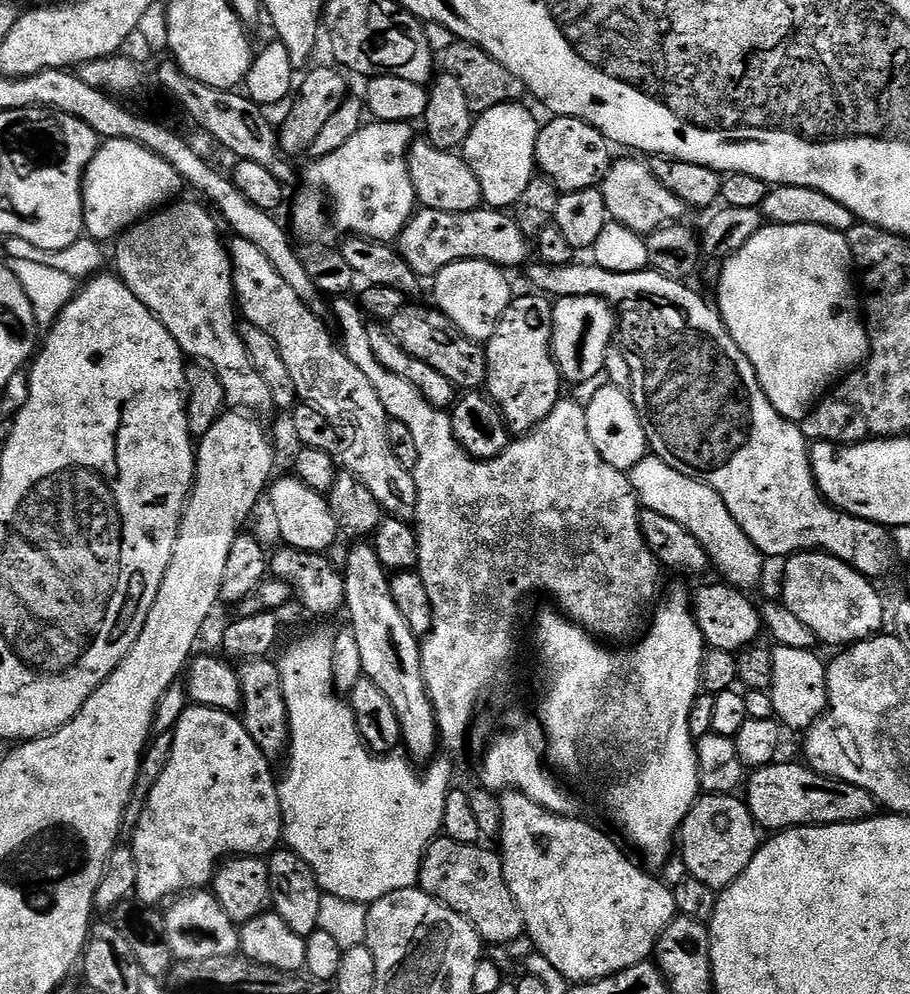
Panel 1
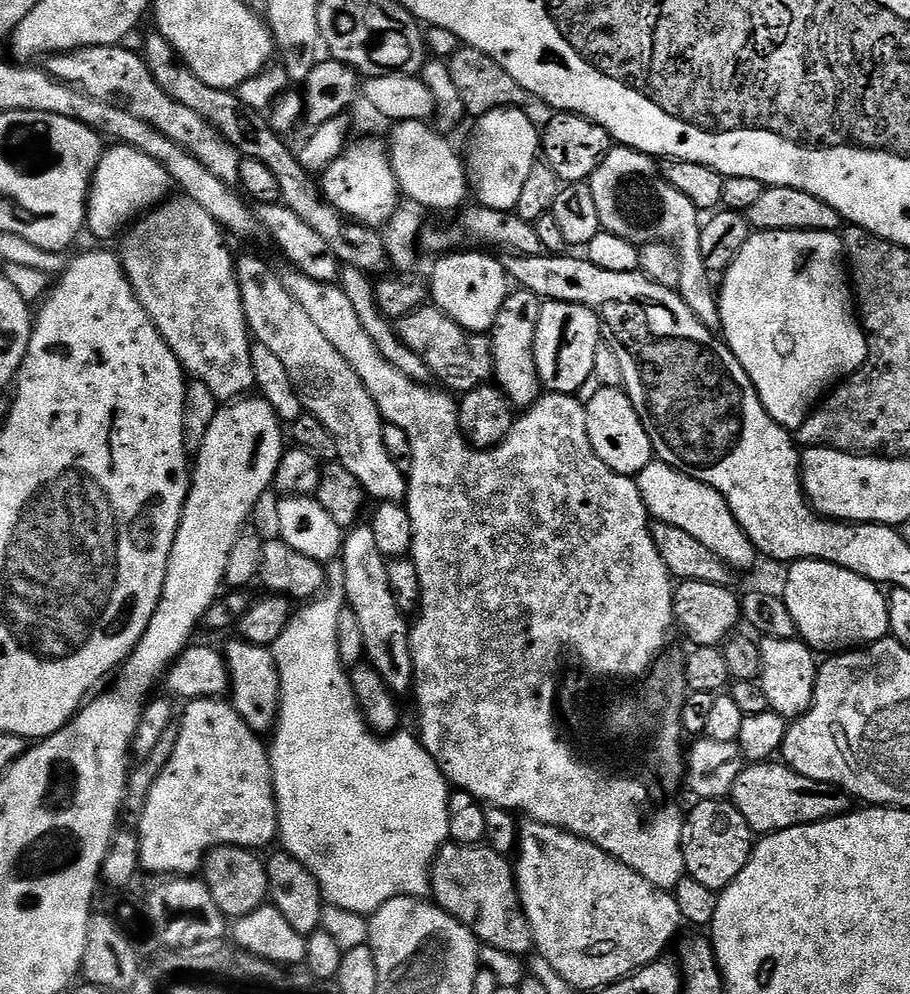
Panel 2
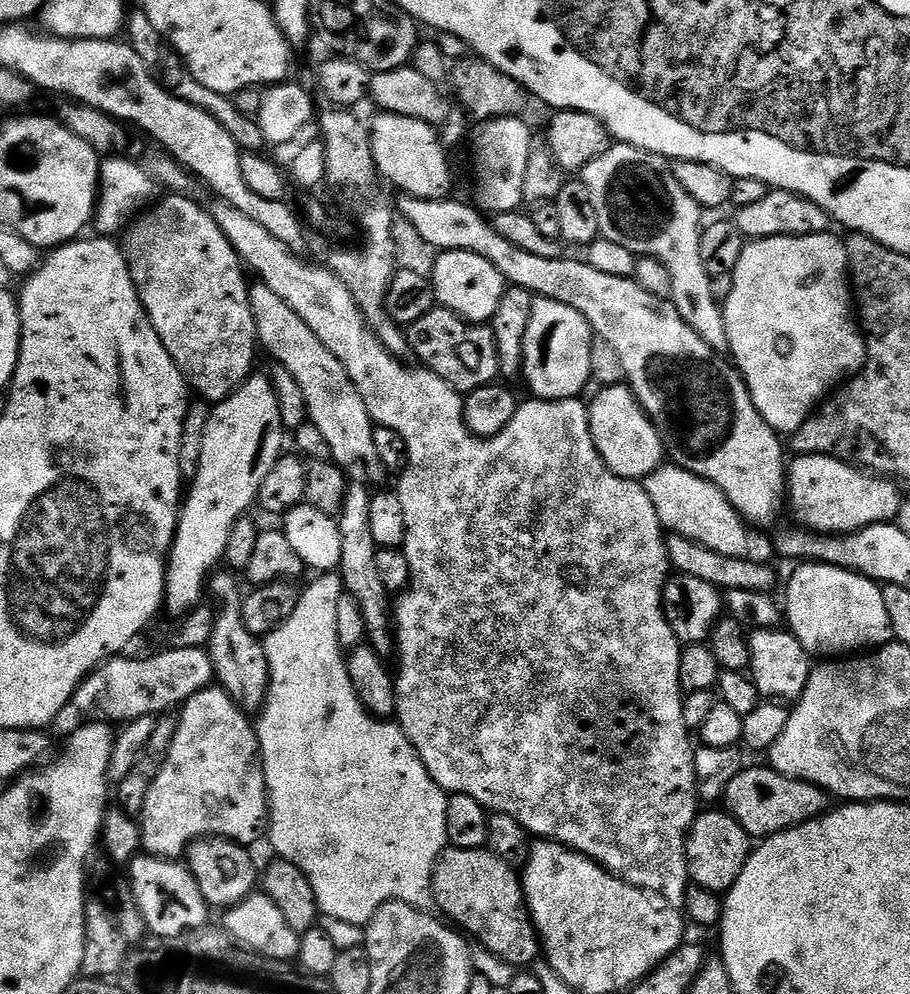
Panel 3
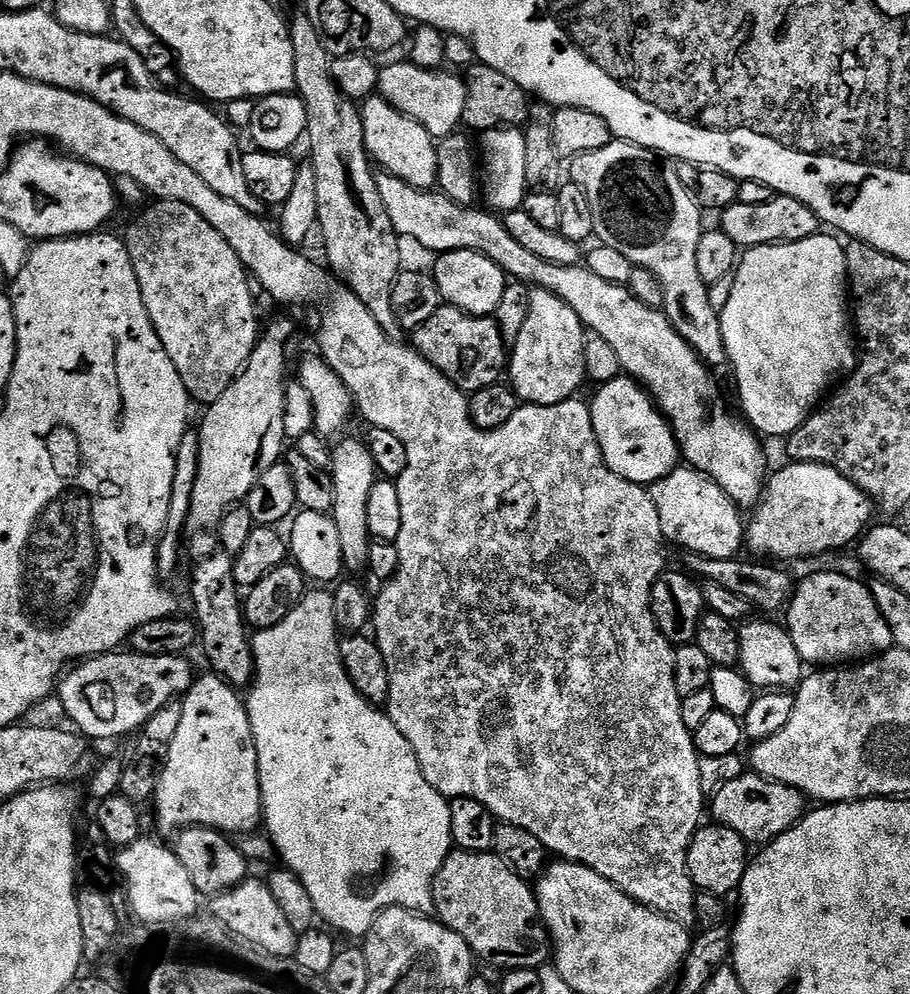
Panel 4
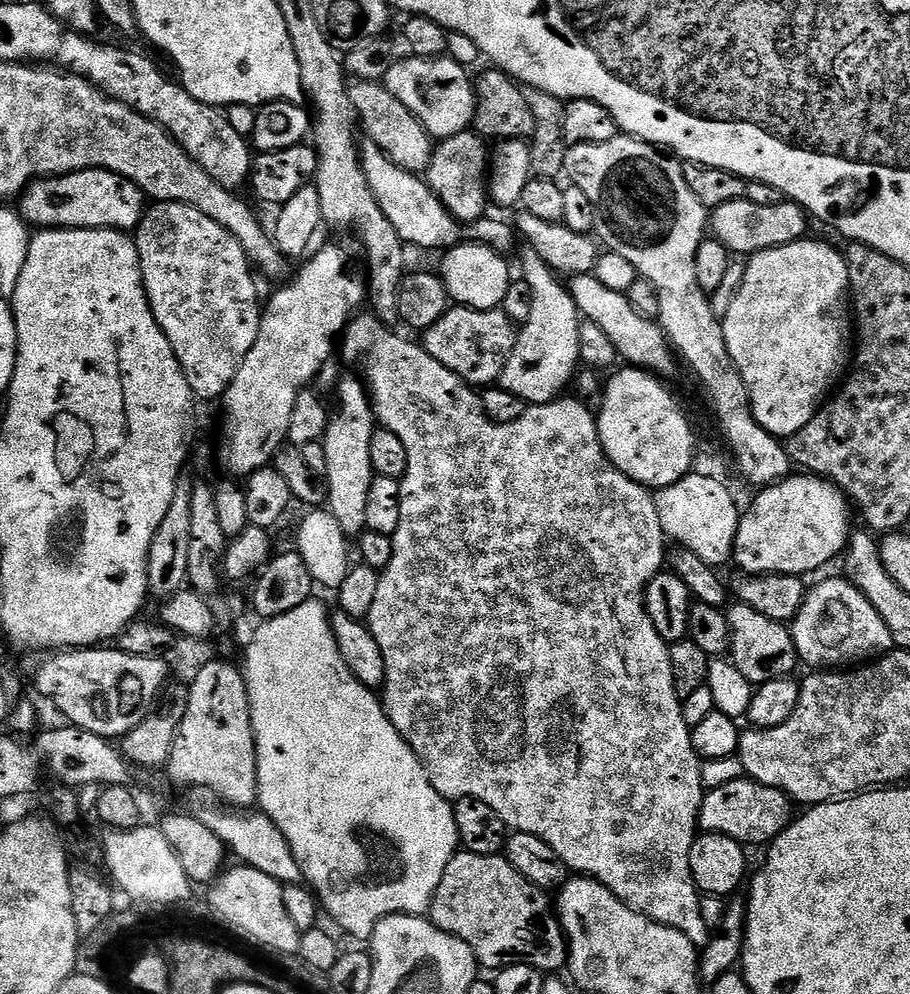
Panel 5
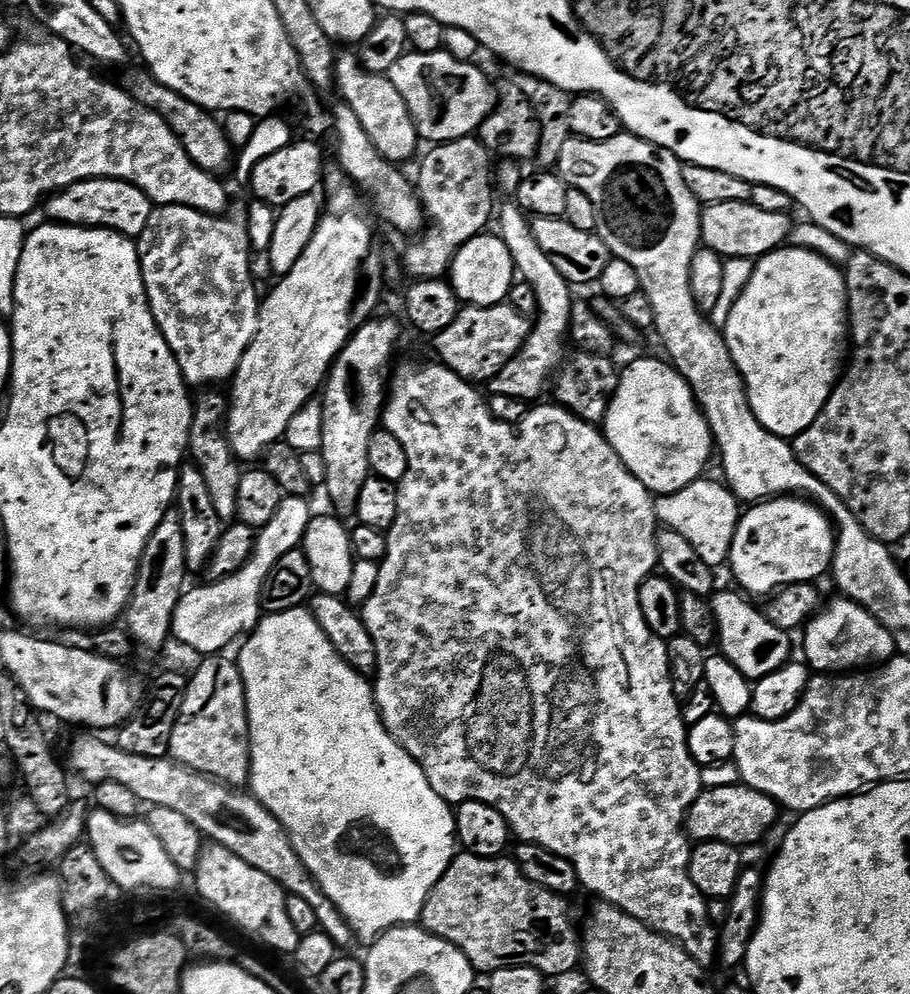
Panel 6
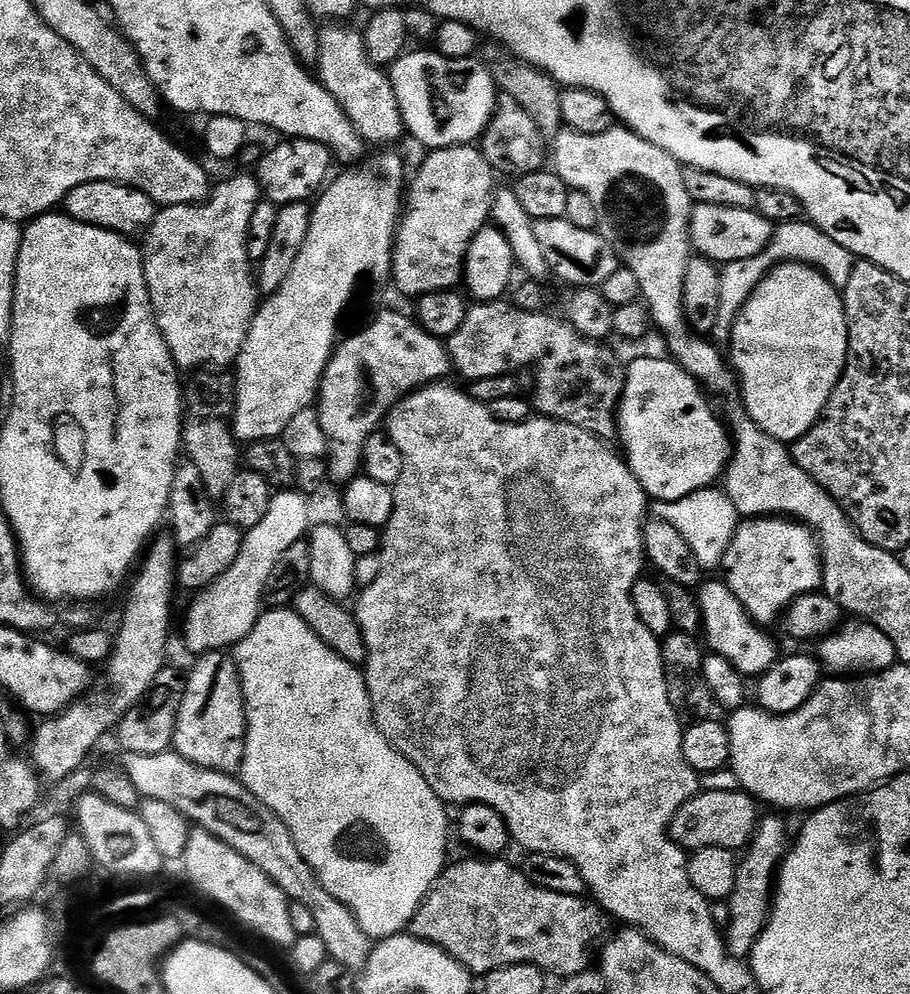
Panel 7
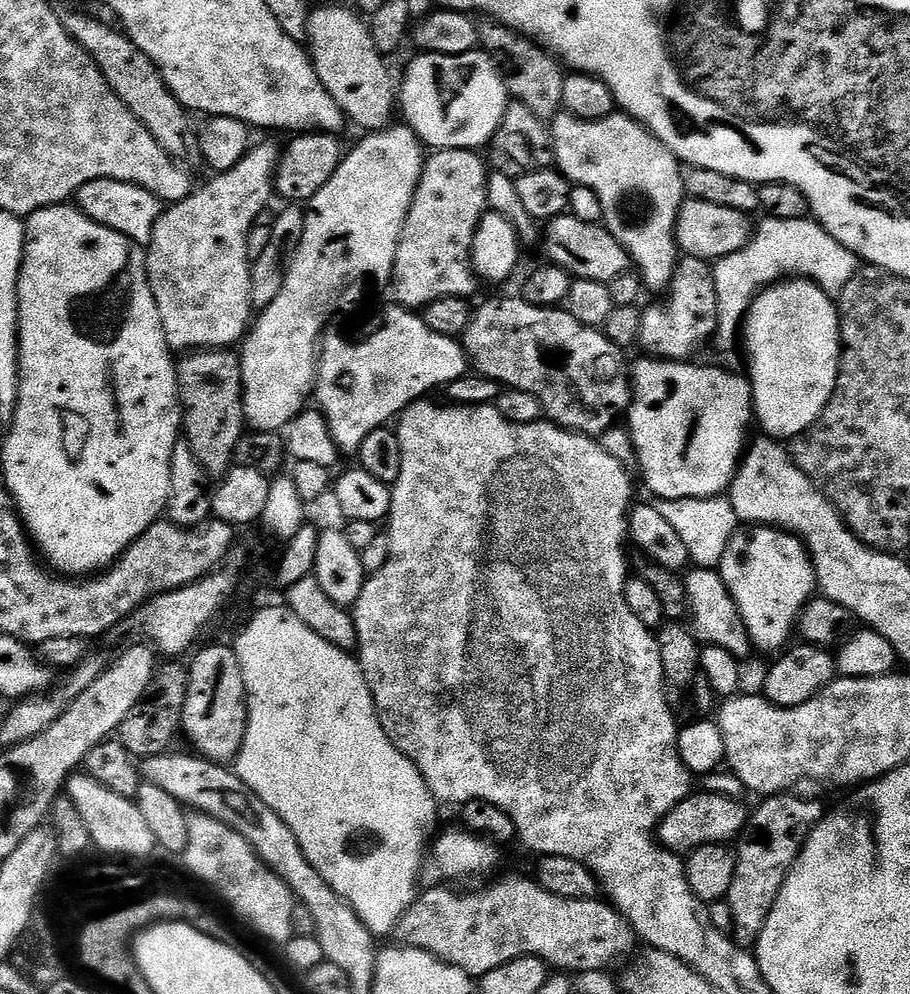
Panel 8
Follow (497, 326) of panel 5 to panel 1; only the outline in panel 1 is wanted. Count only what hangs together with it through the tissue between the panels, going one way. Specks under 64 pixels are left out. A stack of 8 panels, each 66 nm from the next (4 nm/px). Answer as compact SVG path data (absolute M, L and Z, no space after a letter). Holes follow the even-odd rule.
M412 302L405 303L394 318L387 321L388 333L414 358L426 362L426 366L438 370L442 378L450 378L450 382L460 390L480 390L485 387L488 379L488 363L486 348L481 341L466 338L450 318L446 318L435 307L415 308Z

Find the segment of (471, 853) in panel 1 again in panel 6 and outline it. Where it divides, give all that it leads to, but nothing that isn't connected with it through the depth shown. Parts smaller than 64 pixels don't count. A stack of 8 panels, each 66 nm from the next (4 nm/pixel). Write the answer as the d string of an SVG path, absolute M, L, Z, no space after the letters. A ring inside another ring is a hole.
M461 851L450 862L446 874L438 878L438 886L430 890L430 898L426 898L418 924L430 934L458 946L477 973L487 974L506 966L530 966L546 978L552 978L564 976L575 968L577 971L582 964L582 936L564 900L567 899L561 893L551 892L530 882L515 859L507 855L482 858Z

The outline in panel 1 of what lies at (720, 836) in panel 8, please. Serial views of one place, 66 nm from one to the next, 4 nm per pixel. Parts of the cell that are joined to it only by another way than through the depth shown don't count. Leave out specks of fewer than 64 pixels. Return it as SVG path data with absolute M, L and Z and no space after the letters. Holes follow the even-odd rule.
M773 762L755 769L747 777L746 803L757 825L769 833L783 832L786 828L810 828L822 824L853 824L870 820L877 815L876 800L862 786L835 780L818 774L807 763L780 764Z

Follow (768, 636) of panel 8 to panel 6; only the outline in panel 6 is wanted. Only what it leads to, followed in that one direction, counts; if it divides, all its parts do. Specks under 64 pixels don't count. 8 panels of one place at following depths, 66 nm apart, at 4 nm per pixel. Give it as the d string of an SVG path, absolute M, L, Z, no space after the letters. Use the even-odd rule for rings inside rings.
M793 494L762 500L741 515L727 567L732 568L741 593L768 598L788 584L811 584L819 581L819 576L827 577L832 566L835 533L824 510L806 498Z

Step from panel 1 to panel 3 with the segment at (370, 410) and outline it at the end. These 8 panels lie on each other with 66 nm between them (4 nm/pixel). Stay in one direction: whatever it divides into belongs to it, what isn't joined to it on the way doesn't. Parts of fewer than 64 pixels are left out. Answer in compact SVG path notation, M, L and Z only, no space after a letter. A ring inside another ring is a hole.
M256 282L249 287L248 301L252 307L252 317L256 323L256 338L261 349L264 348L276 359L281 368L290 370L290 378L302 386L302 398L306 398L308 420L322 430L326 442L330 442L332 460L349 473L357 472L357 477L365 481L385 479L384 467L380 465L378 450L374 450L376 428L372 416L358 394L358 386L346 374L342 362L322 346L318 334L270 290L270 286Z

